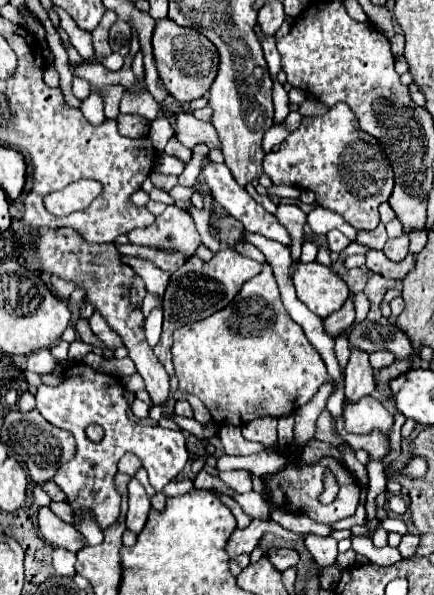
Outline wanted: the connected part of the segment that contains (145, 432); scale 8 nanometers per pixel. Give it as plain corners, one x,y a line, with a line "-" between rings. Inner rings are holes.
74,362
70,368
64,370
64,380
60,386
38,386
38,392
36,392
36,410
54,426
62,428
62,430
68,430
74,434
76,438
76,448
78,448
78,454
68,462
68,464
62,464
56,474
54,474
54,482
60,486
60,490
66,494
66,504
72,508
74,512
74,526
78,528
84,520
84,512
88,512
96,524
106,530
110,528
112,524
118,522
118,492
114,488
114,474
116,474
116,464
118,460
126,454
126,452
132,452
140,458
142,466
146,468
148,476
150,476
150,484
154,486
156,492
162,492
162,488
172,482
186,466
188,462
188,450
186,450
186,440
184,440
184,434
180,430
166,430
161,426
144,426
136,424
134,420
130,420
128,416
128,410
130,410
130,404
124,396
124,386
120,382
120,378
116,376
108,376
108,374
102,374
102,372
96,372
92,366
84,364
84,362
-
90,424
98,424
104,428
104,438
100,442
92,442
88,436
86,436
86,428

